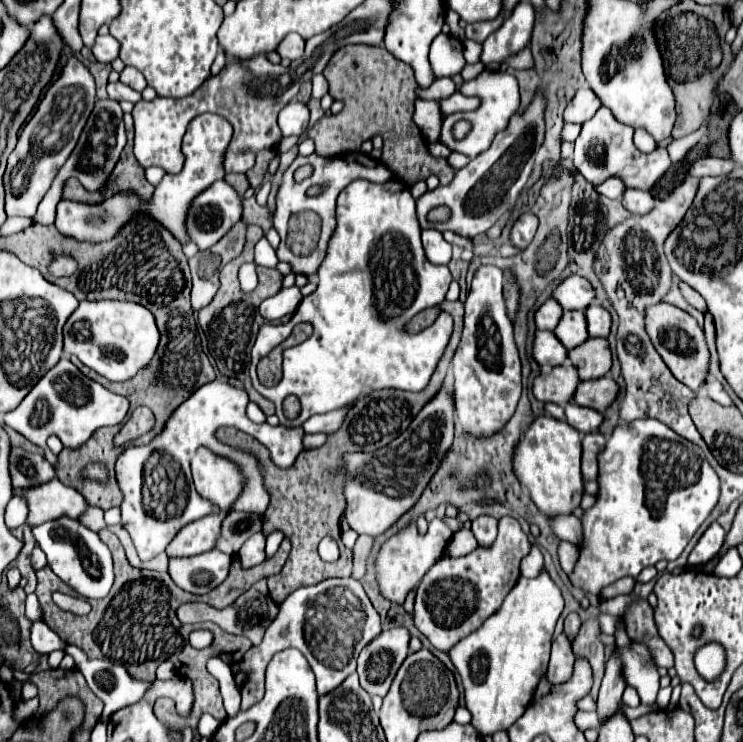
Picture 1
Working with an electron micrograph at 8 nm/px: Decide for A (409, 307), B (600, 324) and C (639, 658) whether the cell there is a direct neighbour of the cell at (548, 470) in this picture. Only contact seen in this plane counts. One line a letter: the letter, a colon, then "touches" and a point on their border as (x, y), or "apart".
A: apart
B: apart
C: apart

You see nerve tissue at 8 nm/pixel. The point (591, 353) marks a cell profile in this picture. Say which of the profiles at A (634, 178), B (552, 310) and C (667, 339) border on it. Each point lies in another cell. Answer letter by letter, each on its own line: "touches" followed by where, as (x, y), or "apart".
A: apart
B: apart
C: apart

